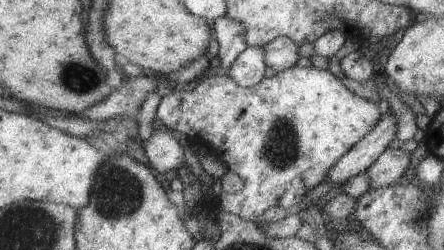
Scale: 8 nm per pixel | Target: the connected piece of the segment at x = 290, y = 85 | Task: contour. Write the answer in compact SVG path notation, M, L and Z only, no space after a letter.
M296 66L274 74L272 78L263 77L260 82L254 84L254 86L250 86L250 88L240 88L240 86L237 86L227 75L204 77L201 81L197 80L196 88L192 88L190 92L171 92L166 96L162 96L156 108L156 122L159 125L168 128L172 132L183 135L192 143L211 152L226 166L227 171L236 174L237 177L244 182L244 188L240 190L240 192L236 192L236 194L226 195L219 193L219 201L223 211L232 212L232 214L242 216L242 218L248 220L251 220L253 216L262 215L268 208L274 206L280 206L292 212L293 210L297 210L300 206L305 205L307 203L308 190L314 188L317 184L320 184L320 182L323 182L328 168L330 168L344 152L348 152L354 144L357 144L364 134L368 134L376 125L376 122L379 122L380 118L381 114L379 113L376 103L360 98L360 96L356 96L356 94L350 92L350 90L329 71L314 67L298 68Z

